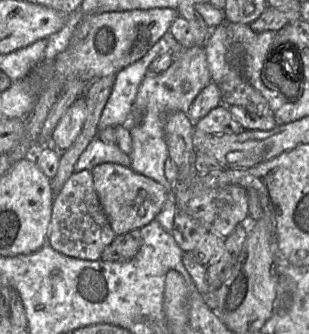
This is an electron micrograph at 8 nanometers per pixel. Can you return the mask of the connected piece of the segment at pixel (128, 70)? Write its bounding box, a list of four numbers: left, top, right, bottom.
[97,32,185,131]

